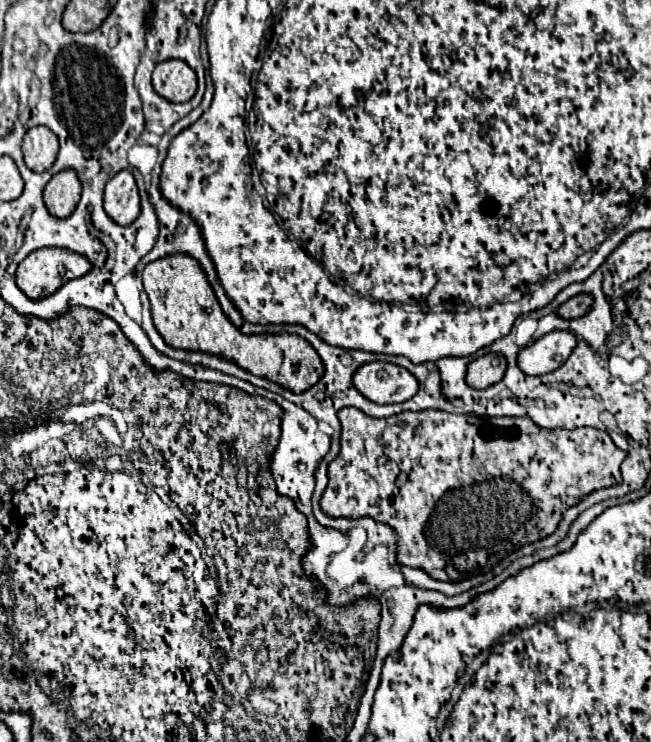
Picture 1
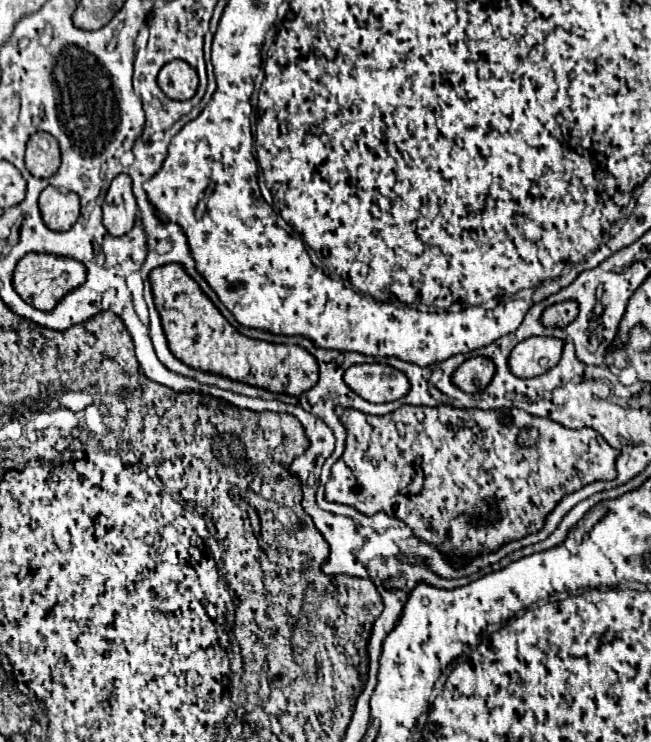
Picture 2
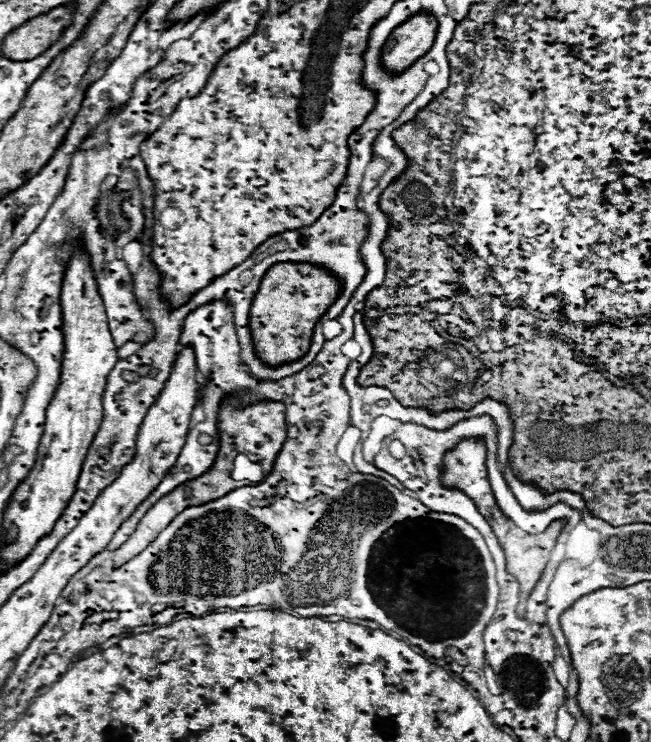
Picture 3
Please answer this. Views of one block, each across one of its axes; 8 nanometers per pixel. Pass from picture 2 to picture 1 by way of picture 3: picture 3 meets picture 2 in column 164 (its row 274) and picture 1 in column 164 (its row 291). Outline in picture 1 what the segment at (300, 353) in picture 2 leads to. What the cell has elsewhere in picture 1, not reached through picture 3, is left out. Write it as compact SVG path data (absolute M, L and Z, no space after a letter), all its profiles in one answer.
M174 254L150 262L142 272L142 282L152 304L154 324L168 346L222 356L242 370L276 382L296 394L312 388L322 378L324 364L304 338L292 334L242 334L224 316L212 288L208 288L208 280L204 280L204 272L200 272L198 262L188 254Z

